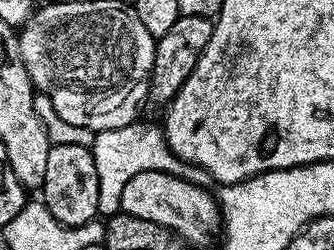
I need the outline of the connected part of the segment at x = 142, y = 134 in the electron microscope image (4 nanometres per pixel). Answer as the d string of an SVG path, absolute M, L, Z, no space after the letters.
M133 121L127 127L109 128L95 134L91 152L95 159L96 175L99 176L97 211L100 216L110 217L120 212L123 189L128 180L143 171L164 171L189 181L192 185L201 185L206 180L204 170L186 164L171 152L162 128L139 122Z

